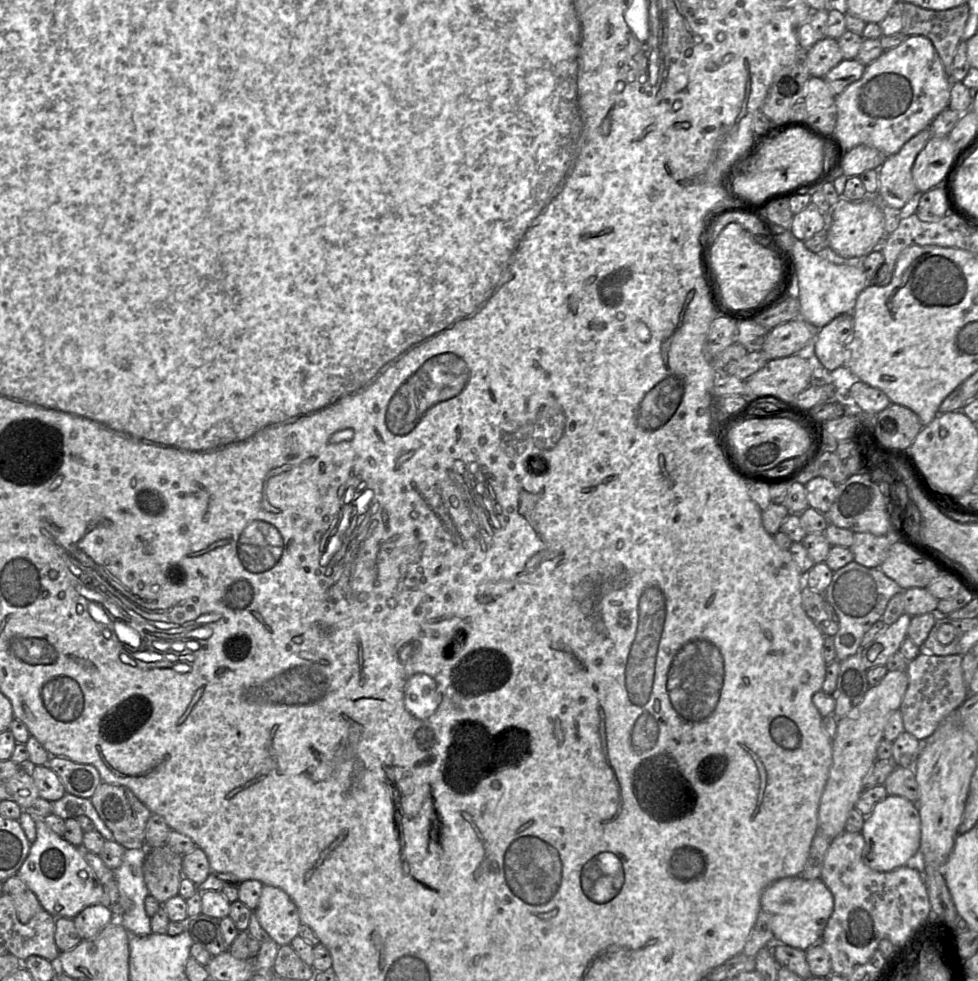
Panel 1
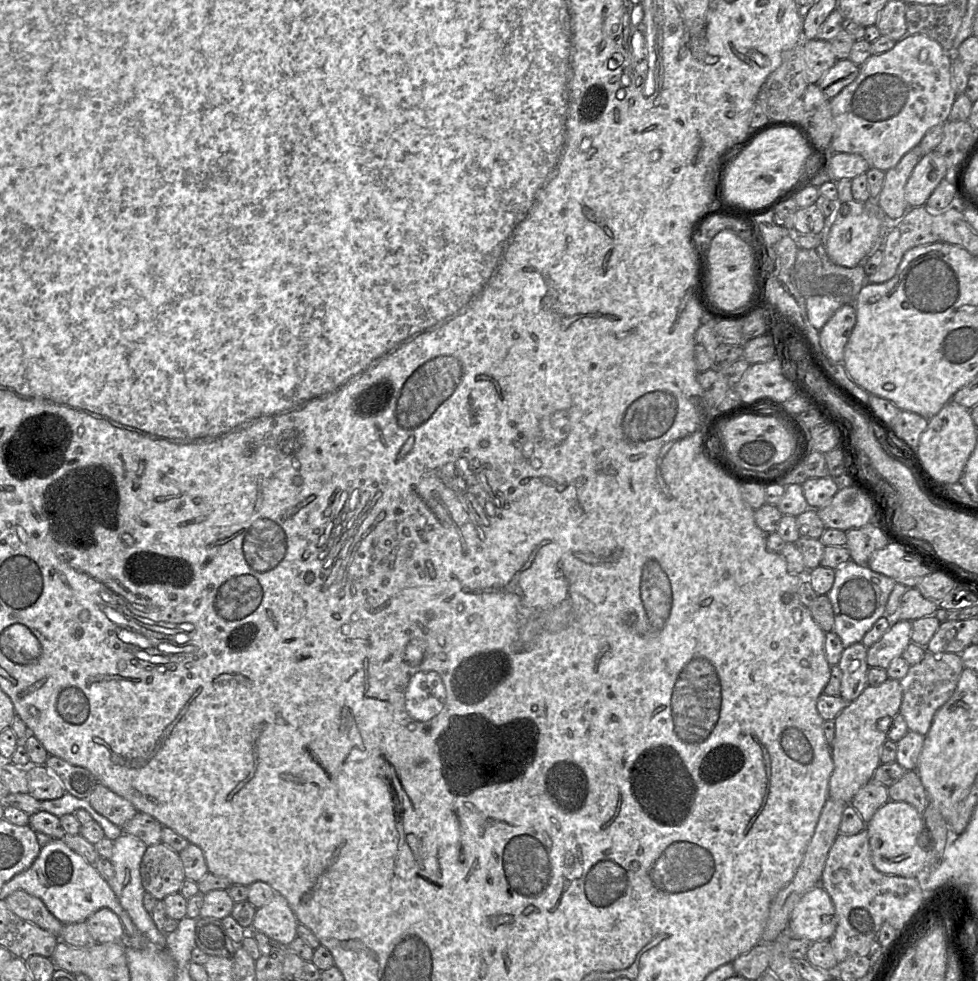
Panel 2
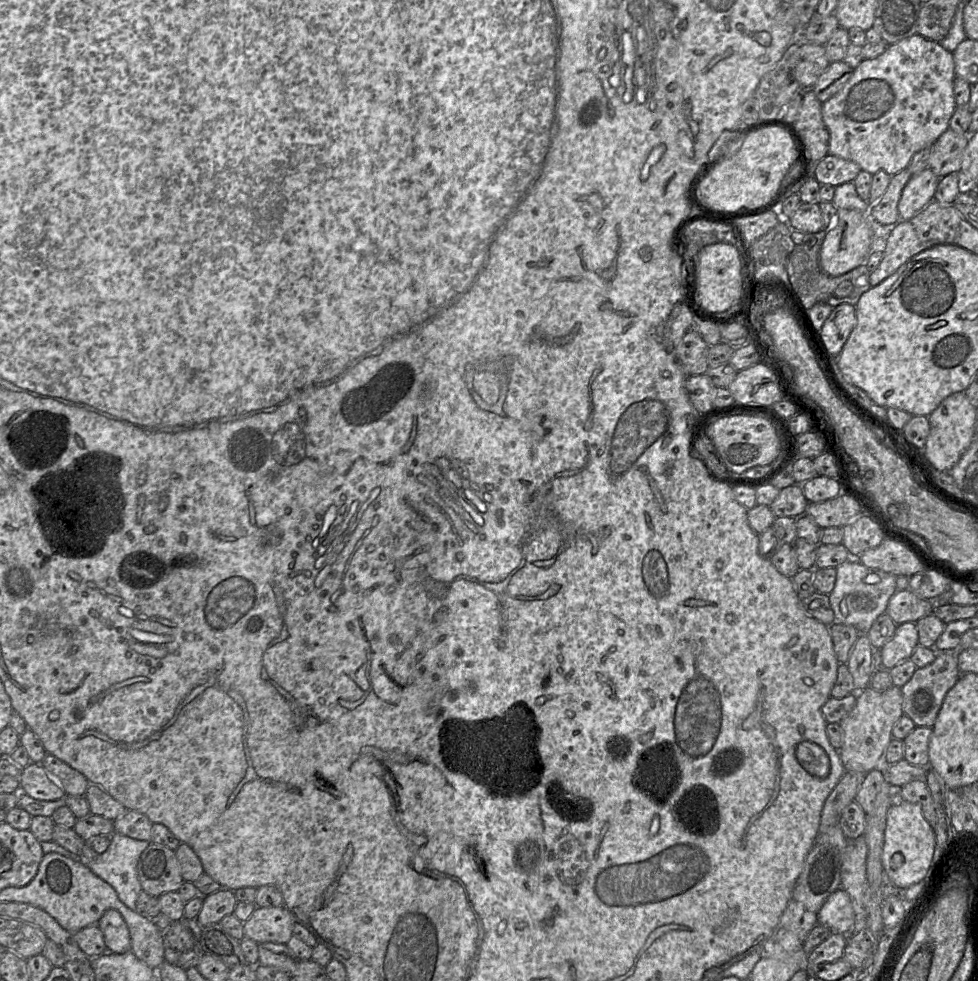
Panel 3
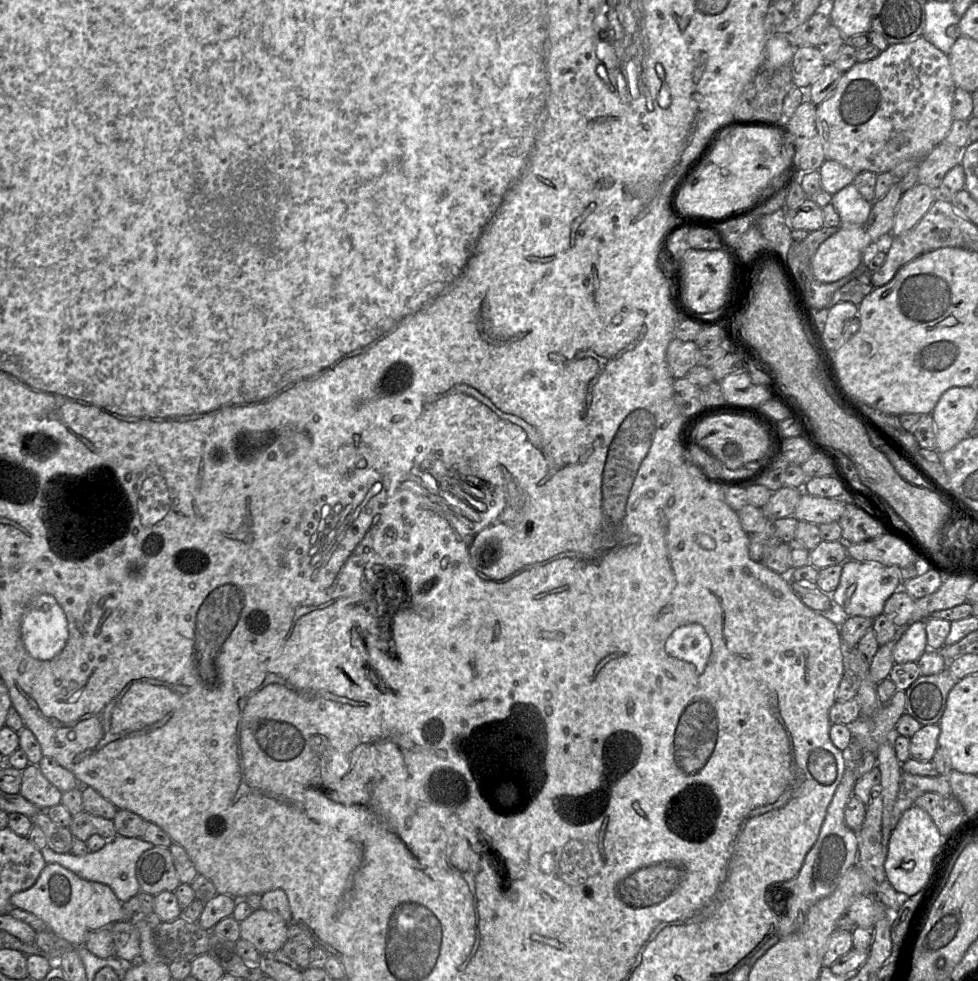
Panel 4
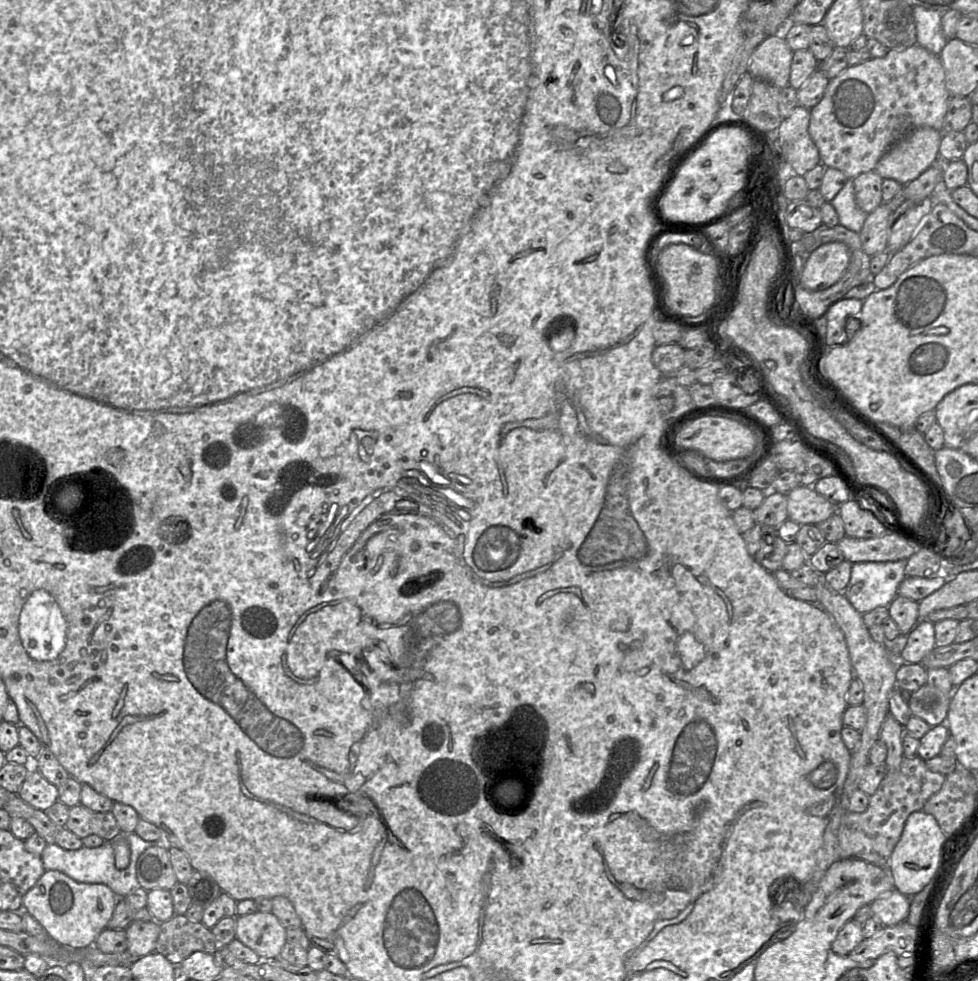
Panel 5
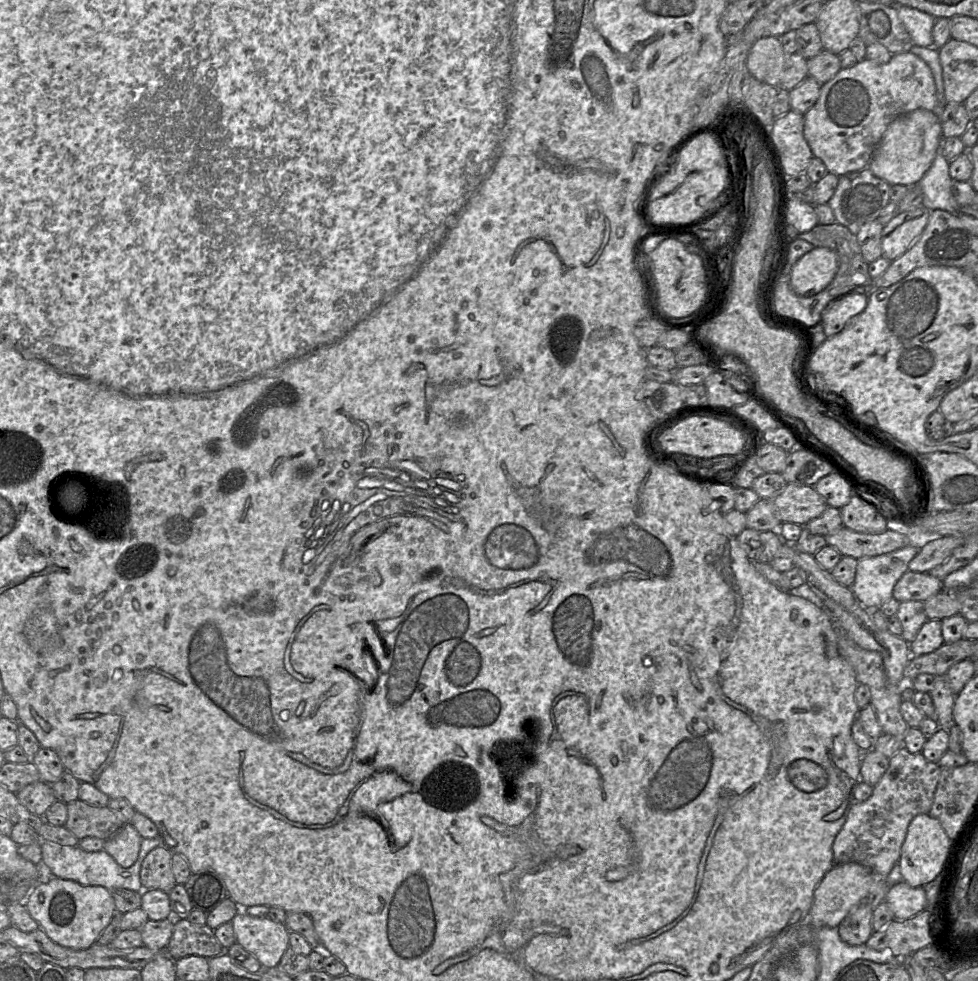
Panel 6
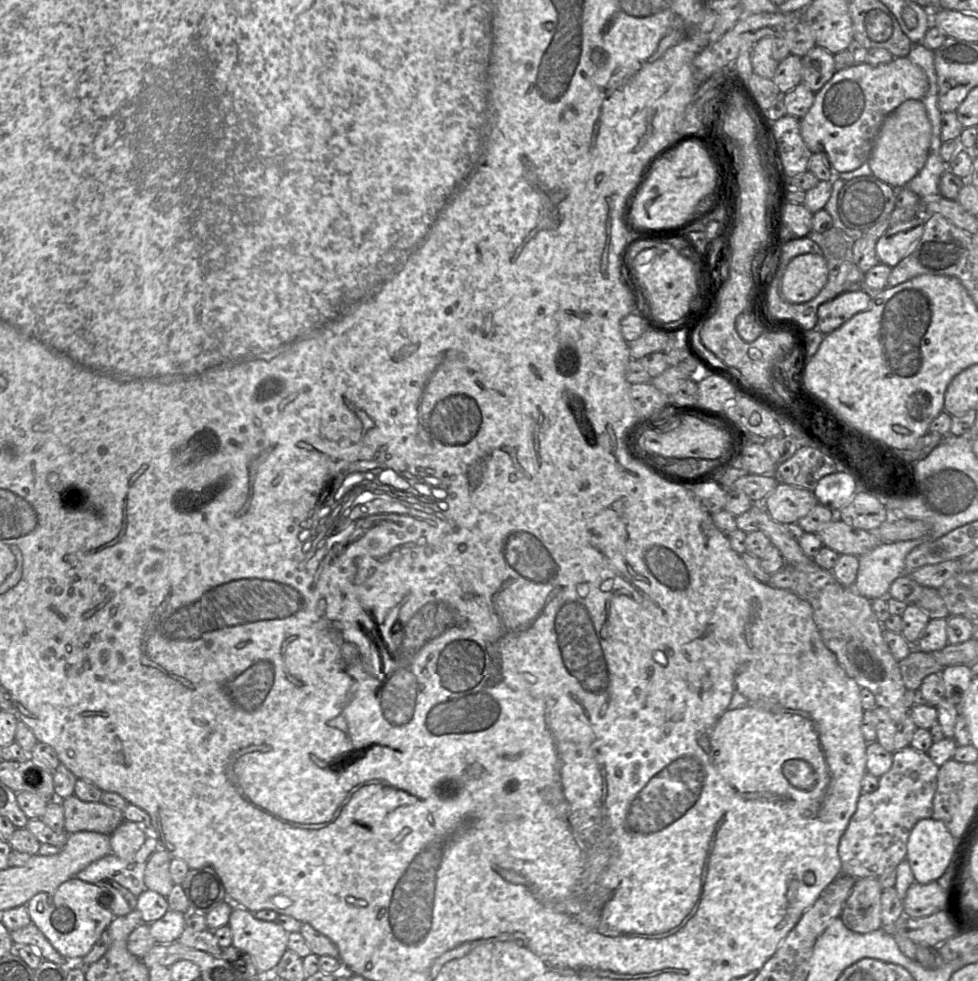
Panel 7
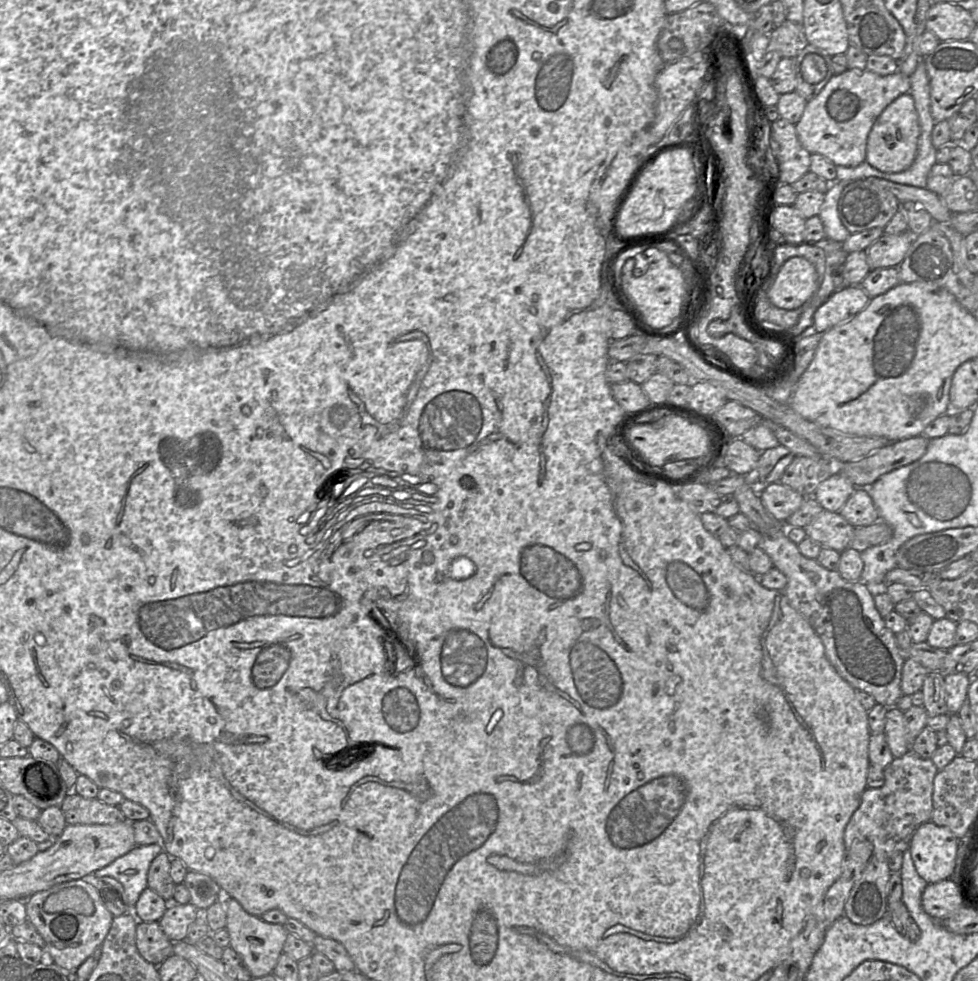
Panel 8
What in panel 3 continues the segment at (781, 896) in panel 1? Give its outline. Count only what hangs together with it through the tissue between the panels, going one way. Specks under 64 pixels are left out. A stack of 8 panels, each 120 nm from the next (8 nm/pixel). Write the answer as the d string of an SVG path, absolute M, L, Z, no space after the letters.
M843 889L833 892L819 910L817 920L819 924L830 928L833 934L851 935L854 924L854 911L849 895Z

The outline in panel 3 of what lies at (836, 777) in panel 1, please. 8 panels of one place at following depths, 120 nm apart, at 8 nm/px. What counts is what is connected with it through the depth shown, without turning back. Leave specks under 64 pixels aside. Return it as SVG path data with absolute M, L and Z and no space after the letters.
M892 685L885 691L876 691L866 687L856 694L856 703L852 711L840 722L843 742L839 752L845 771L868 773L882 765L884 751L892 739L892 729L903 713L901 688Z

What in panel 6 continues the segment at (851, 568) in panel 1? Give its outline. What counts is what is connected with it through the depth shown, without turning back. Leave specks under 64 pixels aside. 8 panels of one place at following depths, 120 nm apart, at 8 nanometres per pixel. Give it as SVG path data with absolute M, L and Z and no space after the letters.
M906 546L890 553L858 560L851 591L869 610L879 609L893 598L893 589L908 571L909 562L920 549Z

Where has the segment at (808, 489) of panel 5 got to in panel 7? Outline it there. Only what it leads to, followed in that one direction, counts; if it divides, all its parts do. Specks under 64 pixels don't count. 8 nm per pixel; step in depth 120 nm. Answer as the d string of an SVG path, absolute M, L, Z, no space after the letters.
M779 483L762 503L770 517L784 525L797 523L817 504L813 491L785 483Z

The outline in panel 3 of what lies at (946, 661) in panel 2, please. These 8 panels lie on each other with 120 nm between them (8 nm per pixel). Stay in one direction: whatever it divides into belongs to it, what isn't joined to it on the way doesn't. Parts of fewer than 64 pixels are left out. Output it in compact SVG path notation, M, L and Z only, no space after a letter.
M939 652L929 665L917 668L911 679L901 687L903 713L913 720L916 726L931 727L947 692L956 684L961 672L957 665L956 652Z

